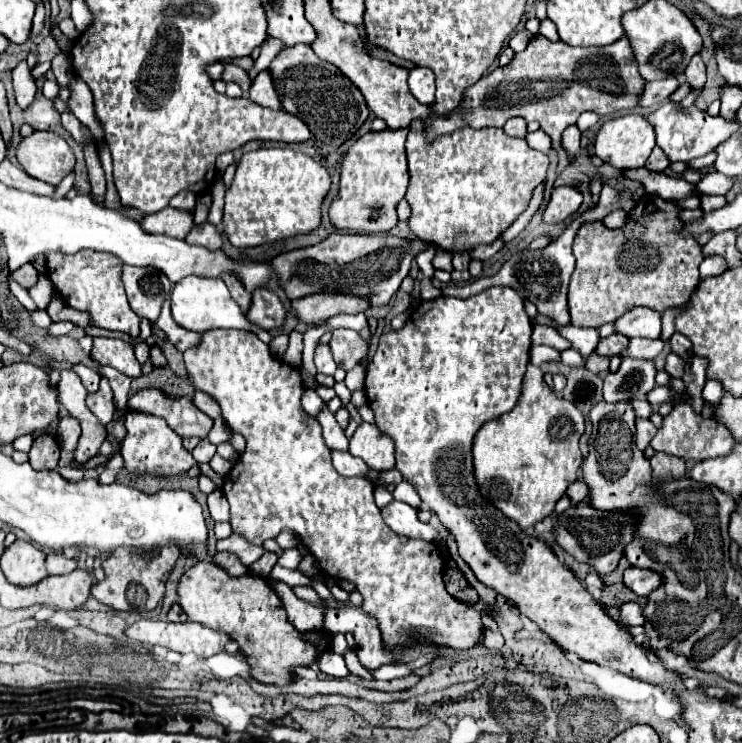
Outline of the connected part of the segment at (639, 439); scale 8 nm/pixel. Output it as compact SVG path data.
M637 420L637 434L635 434L635 442L639 450L645 450L649 446L649 442L653 440L653 436L657 434L657 428L651 420Z

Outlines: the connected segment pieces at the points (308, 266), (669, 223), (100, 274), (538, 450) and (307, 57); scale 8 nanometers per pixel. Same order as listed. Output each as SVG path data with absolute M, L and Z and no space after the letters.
M335 232L321 244L275 256L271 266L289 300L303 298L307 294L351 294L367 298L369 306L385 306L407 276L415 252L423 248L425 242L417 238L407 240L397 236L361 236Z
M647 200L637 202L627 222L617 230L589 222L575 234L573 254L577 266L569 284L573 326L599 328L607 322L615 322L637 306L665 312L671 306L683 306L697 288L699 264L705 256L701 244L693 236L683 234L683 222L679 218L681 208L671 200L649 202L657 210L647 212Z
M81 250L81 254L47 254L49 278L71 308L89 312L93 326L127 332L135 338L139 334L139 316L131 310L125 288L121 286L121 266L123 262L117 256L95 250Z
M527 364L521 396L515 408L507 414L501 414L497 420L489 420L473 438L473 474L479 490L487 492L487 500L509 520L517 522L521 530L541 522L553 512L567 486L577 480L577 470L583 460L579 450L579 436L583 430L585 420L577 406L565 398L557 398L555 392L545 384L541 368Z
M307 44L283 48L269 70L283 110L303 120L311 134L331 148L343 146L369 118L369 106L361 90L335 64L317 58Z

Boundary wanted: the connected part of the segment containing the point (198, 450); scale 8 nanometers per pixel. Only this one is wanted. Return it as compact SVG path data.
M201 440L195 448L193 448L193 458L197 460L197 464L203 464L203 462L209 462L213 456L215 456L215 446L207 440Z

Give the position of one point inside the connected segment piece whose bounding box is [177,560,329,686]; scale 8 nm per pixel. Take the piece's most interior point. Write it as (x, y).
(246, 608)

